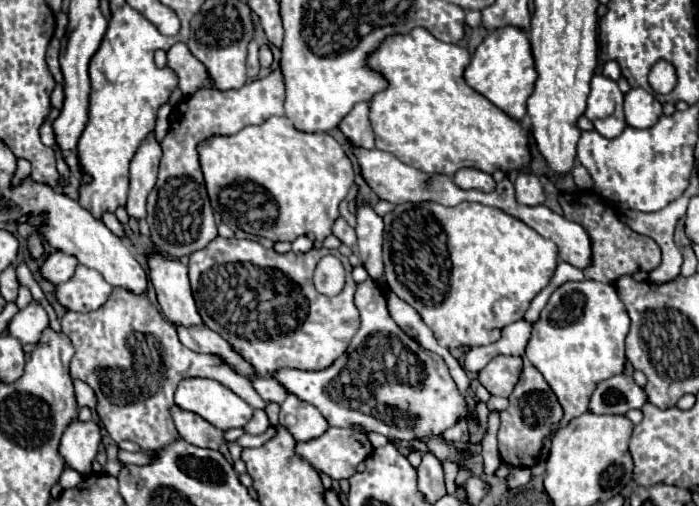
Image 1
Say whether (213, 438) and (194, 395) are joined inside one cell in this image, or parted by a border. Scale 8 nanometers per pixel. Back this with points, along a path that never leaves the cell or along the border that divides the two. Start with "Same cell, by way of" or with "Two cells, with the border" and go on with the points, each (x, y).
Two cells, with the border (174, 403), (183, 408), (184, 411), (195, 412), (196, 415), (202, 416), (208, 423), (224, 431)

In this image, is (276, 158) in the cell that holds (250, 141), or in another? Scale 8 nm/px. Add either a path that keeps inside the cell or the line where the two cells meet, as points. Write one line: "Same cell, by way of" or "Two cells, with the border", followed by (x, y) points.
Same cell, by way of (262, 147)

